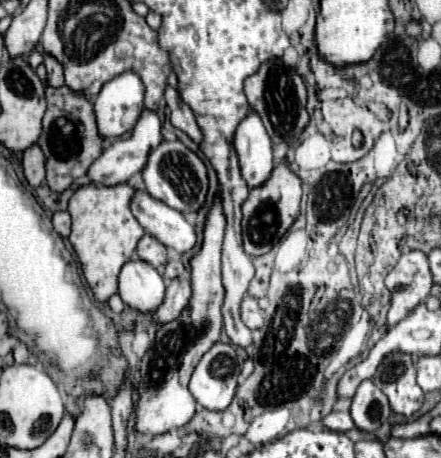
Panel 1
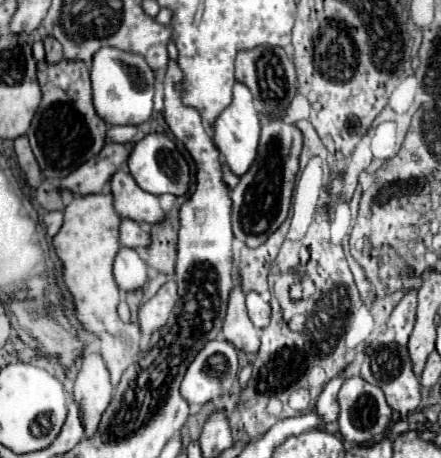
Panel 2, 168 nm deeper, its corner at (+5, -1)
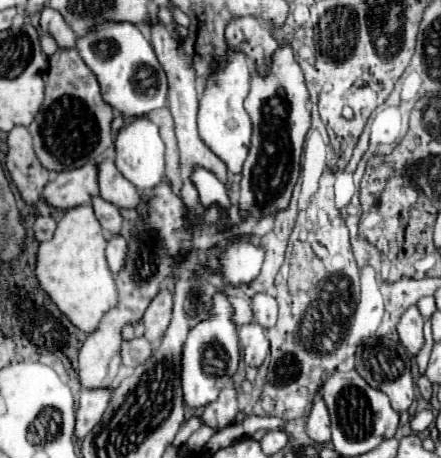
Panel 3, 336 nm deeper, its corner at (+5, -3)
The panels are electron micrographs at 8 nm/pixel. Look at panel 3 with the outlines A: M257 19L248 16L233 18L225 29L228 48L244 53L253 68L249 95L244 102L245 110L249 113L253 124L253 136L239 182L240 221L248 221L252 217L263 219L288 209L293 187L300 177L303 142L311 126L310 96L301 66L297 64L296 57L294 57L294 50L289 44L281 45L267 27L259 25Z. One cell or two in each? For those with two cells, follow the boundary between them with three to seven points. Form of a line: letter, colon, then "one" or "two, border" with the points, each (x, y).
A: two, border (280, 44), (272, 54), (269, 71), (265, 74), (253, 71)

